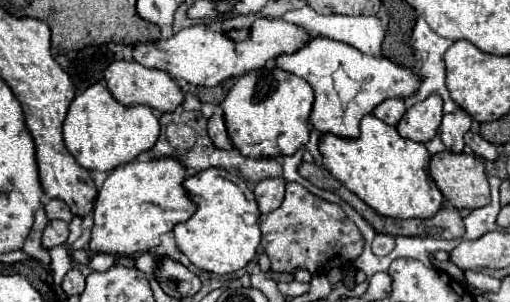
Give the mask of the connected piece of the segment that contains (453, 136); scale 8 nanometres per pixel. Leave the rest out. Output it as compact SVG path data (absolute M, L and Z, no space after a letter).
M459 111L453 115L443 115L441 127L439 127L439 137L447 151L453 151L453 153L463 151L463 135L469 131L471 123L473 123L473 119L465 111Z

